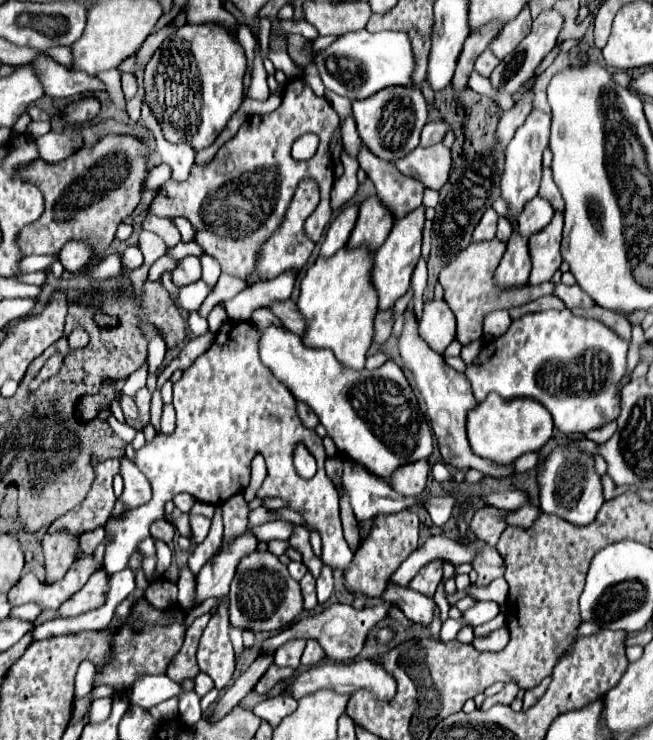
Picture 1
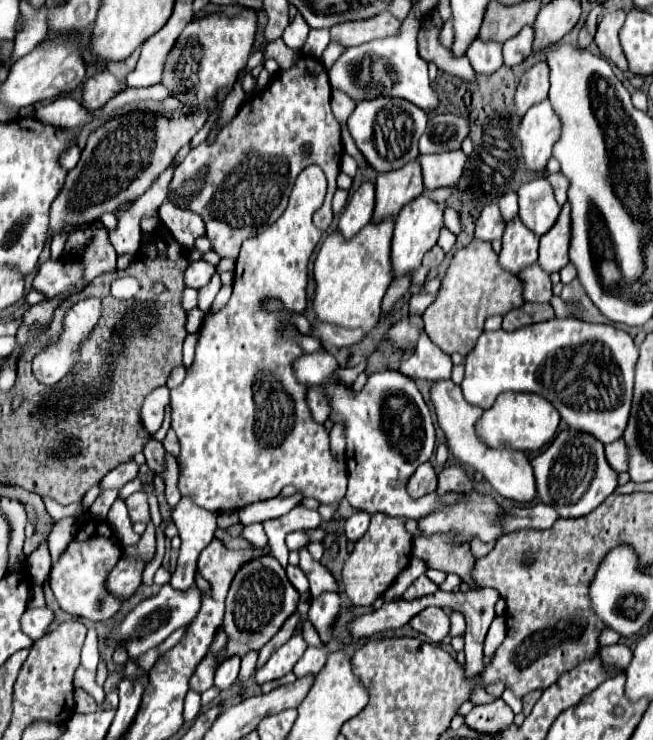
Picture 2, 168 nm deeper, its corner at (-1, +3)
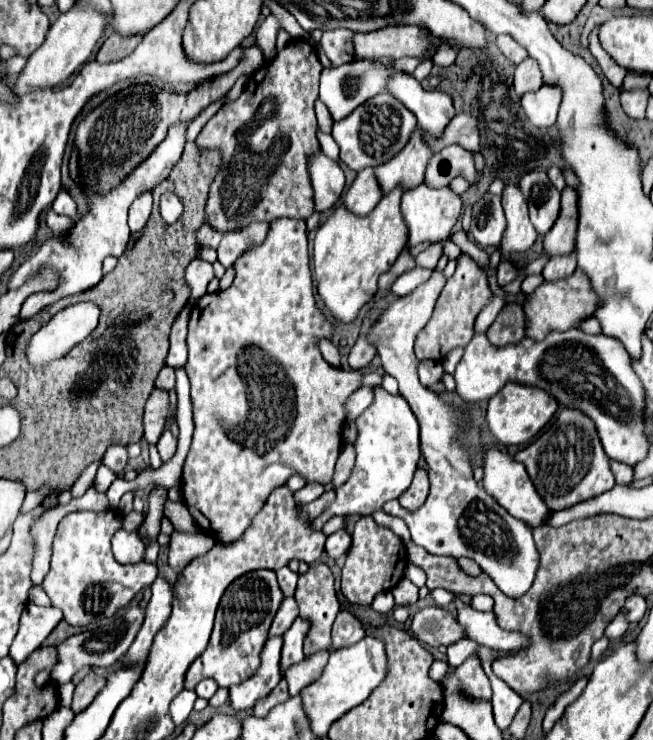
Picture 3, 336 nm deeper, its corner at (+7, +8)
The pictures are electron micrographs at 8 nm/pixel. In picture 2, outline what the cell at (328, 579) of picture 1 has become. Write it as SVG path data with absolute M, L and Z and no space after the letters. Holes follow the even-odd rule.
M330 591L320 593L316 599L312 599L308 619L312 621L312 625L316 627L316 631L320 633L320 639L324 643L330 641L330 625L334 623L340 605L342 605L342 601L340 601L338 593L330 593Z

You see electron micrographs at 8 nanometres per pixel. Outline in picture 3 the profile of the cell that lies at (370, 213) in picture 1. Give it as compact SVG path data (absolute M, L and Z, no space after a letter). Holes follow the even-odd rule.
M414 130L408 144L392 160L374 170L384 194L388 194L398 184L402 184L406 190L420 186L424 182L424 172L430 158L432 148L426 144L424 136Z

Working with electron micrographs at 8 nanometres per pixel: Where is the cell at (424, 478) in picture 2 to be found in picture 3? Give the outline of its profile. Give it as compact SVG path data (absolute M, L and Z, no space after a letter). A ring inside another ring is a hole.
M418 468L410 488L398 498L398 502L408 512L414 512L414 510L418 510L426 502L426 496L428 496L428 474L426 474L426 470Z

